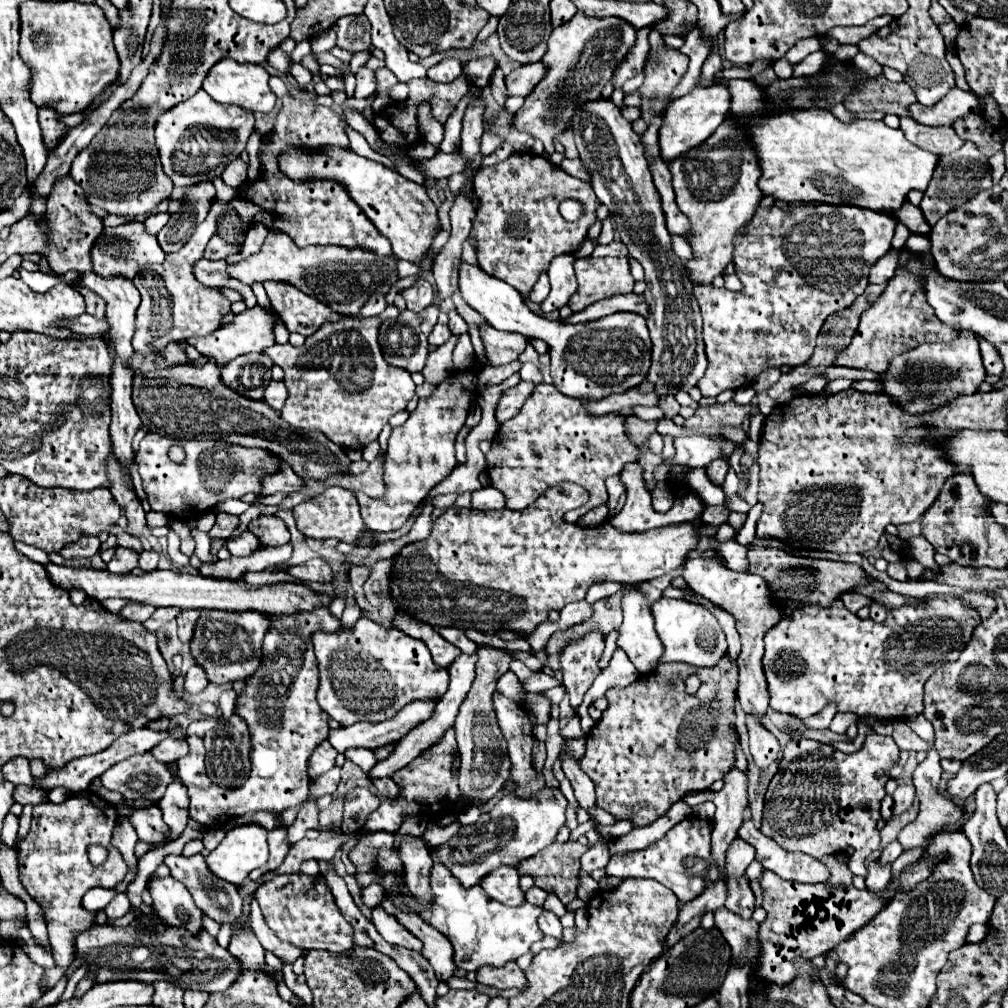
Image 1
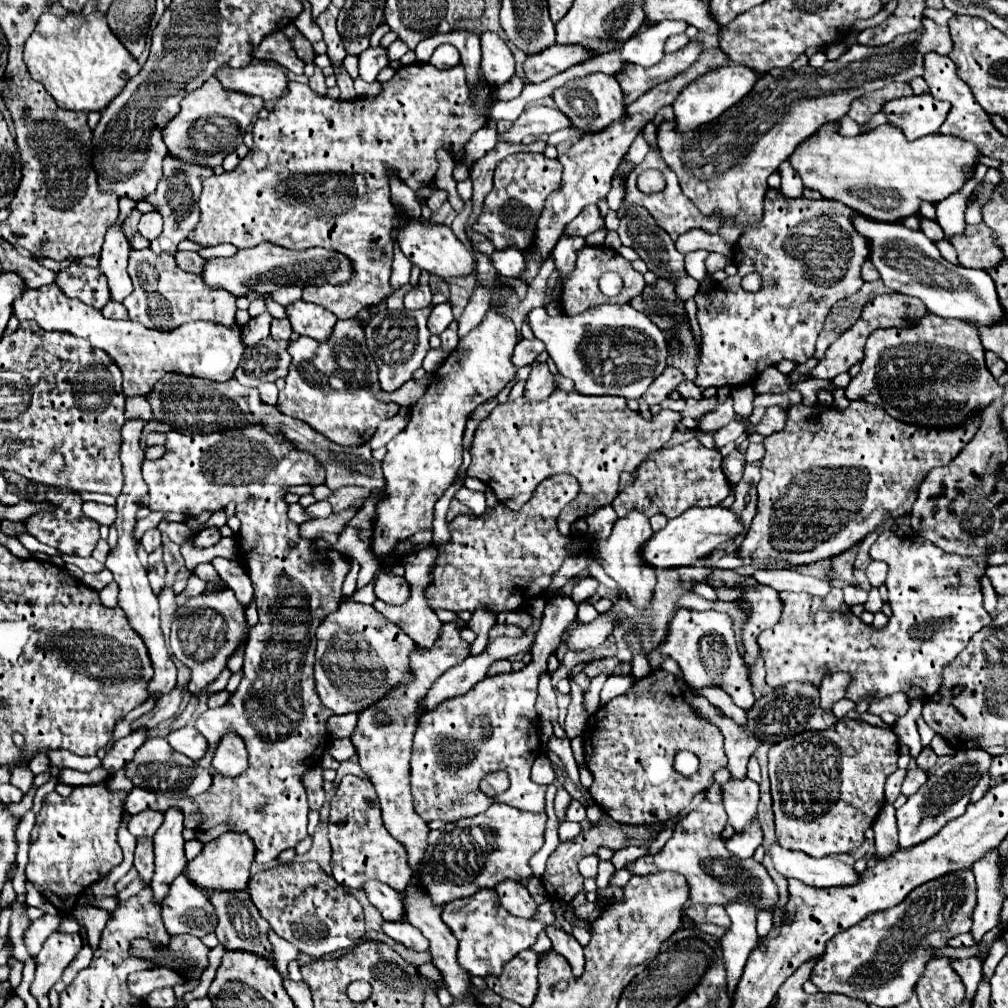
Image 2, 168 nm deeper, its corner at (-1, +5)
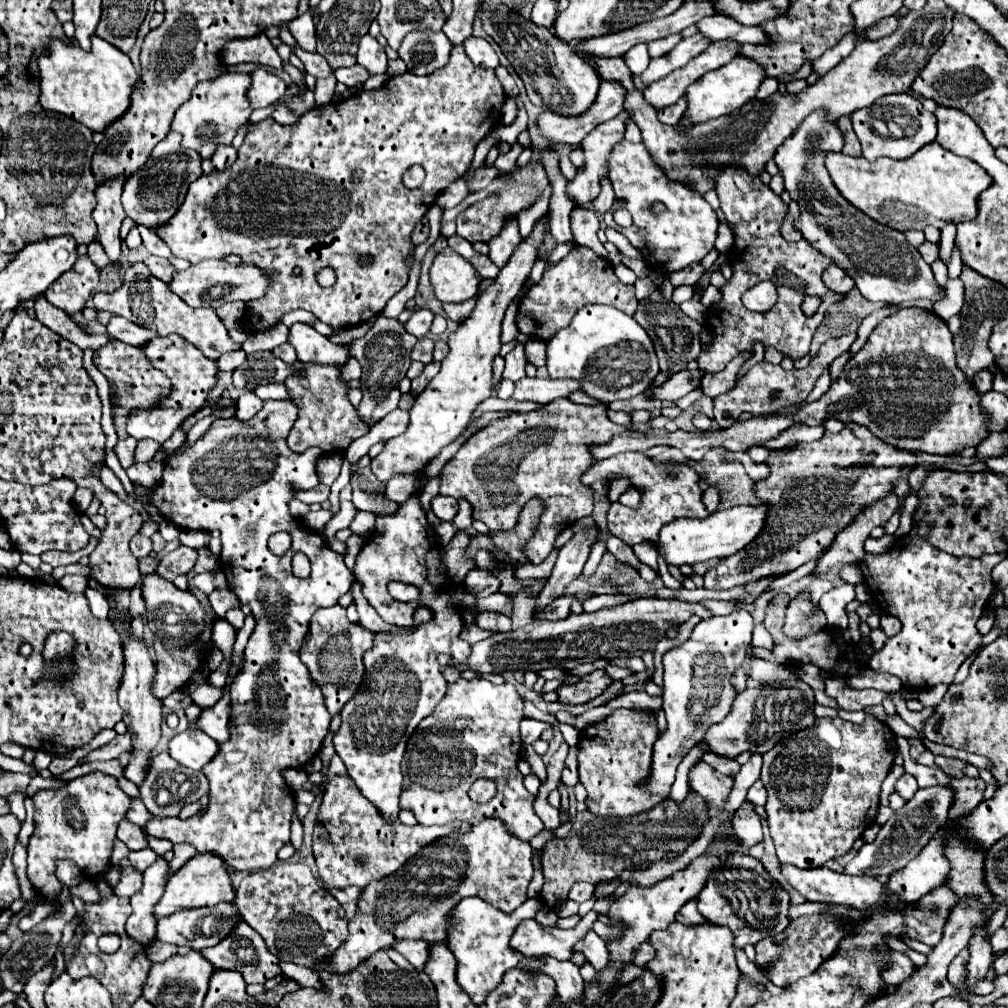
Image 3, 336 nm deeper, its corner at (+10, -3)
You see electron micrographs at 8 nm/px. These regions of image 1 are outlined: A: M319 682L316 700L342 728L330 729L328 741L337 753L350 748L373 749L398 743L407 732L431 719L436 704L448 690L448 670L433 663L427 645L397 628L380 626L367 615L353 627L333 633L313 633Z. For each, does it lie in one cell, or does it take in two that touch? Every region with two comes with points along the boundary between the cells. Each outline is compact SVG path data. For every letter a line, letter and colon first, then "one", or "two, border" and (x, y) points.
A: two, border (439, 697), (425, 696), (410, 701), (392, 716), (380, 721), (362, 720), (342, 727)

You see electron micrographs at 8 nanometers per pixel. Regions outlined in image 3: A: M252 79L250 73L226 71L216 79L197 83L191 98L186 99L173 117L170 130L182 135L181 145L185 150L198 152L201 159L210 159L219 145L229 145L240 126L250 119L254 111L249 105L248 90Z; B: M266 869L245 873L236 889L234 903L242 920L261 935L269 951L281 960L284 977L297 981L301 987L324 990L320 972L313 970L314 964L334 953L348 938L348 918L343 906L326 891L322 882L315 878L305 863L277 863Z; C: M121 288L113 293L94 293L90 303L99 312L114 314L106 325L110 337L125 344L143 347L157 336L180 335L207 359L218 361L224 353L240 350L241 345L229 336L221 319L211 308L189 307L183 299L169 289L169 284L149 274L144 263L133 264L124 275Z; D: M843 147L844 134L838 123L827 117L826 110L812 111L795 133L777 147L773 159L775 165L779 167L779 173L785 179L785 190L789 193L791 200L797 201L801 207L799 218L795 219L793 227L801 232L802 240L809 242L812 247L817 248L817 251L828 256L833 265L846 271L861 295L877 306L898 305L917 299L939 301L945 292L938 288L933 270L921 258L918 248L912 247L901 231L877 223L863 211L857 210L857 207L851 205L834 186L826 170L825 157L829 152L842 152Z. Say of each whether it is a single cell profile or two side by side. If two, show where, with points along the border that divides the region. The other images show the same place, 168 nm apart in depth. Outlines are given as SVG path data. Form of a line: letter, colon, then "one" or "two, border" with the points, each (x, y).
A: one
B: two, border (282, 962), (290, 961), (312, 969)
C: two, border (114, 316), (124, 316), (138, 325), (152, 328), (158, 335)
D: one

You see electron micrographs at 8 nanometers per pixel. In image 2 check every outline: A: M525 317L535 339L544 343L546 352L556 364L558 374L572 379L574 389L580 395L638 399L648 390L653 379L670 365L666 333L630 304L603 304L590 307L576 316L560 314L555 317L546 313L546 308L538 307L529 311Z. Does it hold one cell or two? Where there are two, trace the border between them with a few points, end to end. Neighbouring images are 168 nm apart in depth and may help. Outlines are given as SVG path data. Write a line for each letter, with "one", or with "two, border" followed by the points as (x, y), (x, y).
A: one

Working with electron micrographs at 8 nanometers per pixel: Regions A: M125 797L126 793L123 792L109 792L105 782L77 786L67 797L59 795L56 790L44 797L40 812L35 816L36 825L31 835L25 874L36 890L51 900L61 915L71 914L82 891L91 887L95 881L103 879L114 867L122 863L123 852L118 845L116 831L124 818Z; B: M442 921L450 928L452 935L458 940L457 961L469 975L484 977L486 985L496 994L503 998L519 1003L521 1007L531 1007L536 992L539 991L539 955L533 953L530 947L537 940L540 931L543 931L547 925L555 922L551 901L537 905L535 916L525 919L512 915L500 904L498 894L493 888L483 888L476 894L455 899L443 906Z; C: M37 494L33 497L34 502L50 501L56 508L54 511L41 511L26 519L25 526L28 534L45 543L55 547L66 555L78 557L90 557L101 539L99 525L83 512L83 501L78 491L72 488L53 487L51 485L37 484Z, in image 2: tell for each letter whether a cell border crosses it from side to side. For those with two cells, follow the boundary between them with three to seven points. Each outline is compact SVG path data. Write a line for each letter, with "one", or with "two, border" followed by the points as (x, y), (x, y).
A: one
B: two, border (529, 948), (522, 950), (508, 961), (498, 975), (488, 975), (485, 978)
C: one

